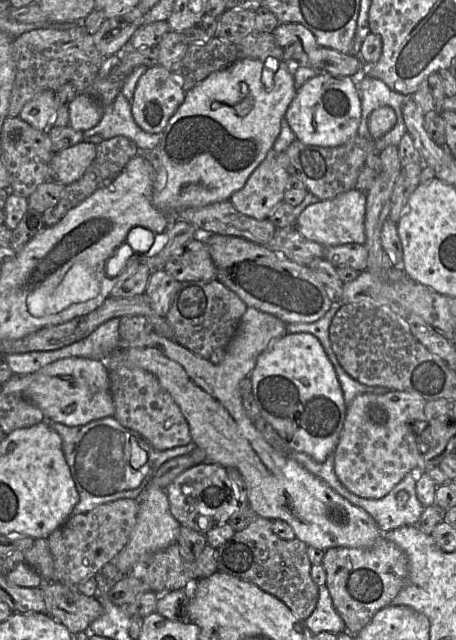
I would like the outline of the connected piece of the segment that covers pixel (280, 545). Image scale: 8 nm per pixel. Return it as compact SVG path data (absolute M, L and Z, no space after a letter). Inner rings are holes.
M257 516L245 529L236 531L217 551L218 570L251 582L280 599L300 620L306 620L316 608L319 587L311 577L312 563L308 546L298 538L280 539L272 529L271 520Z

